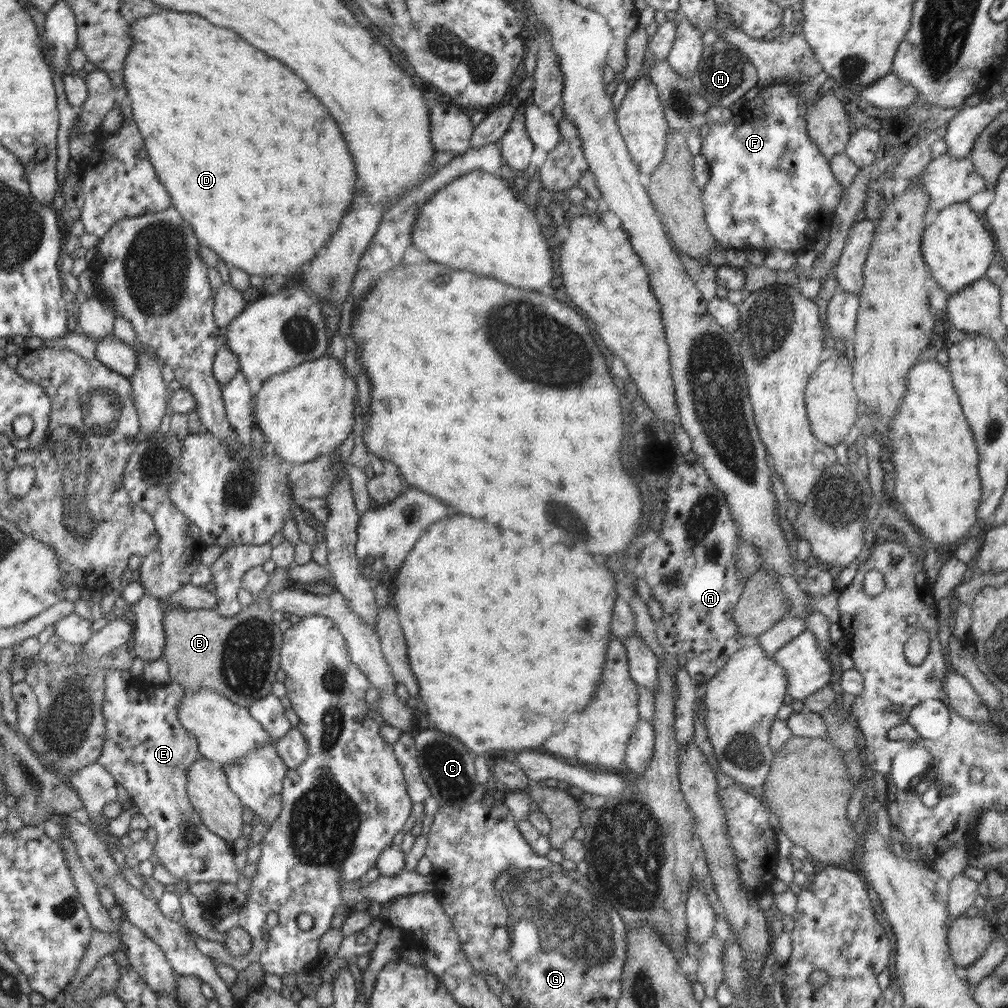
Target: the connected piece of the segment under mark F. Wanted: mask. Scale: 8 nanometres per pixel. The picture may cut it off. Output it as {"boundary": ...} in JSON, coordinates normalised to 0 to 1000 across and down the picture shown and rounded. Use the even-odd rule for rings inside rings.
{"boundary":[[[760,84],[745,100],[740,100],[733,113],[728,114],[723,120],[717,122],[700,123],[694,128],[695,150],[694,154],[702,160],[704,164],[704,177],[698,187],[695,187],[695,197],[697,198],[698,212],[702,226],[706,231],[707,237],[715,246],[730,247],[743,250],[745,247],[756,248],[762,251],[764,248],[773,246],[789,252],[799,247],[806,247],[809,242],[809,234],[815,228],[824,225],[826,210],[833,200],[836,193],[837,185],[835,185],[827,175],[822,159],[812,149],[812,144],[806,141],[801,130],[800,120],[800,102],[792,93],[790,84]]]}

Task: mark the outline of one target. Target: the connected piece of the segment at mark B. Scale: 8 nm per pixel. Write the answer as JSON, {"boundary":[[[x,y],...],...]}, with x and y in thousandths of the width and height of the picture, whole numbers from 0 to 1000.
{"boundary":[[[272,564],[267,569],[266,580],[253,590],[256,594],[228,613],[210,604],[169,602],[162,606],[162,653],[171,676],[188,687],[211,685],[244,702],[268,689],[278,663],[281,627],[277,619],[270,616],[267,593],[283,583],[285,567],[287,564]]]}

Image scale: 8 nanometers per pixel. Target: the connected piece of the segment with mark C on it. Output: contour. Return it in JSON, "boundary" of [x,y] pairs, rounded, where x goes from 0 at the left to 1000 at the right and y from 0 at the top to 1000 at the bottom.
{"boundary":[[[438,726],[434,735],[423,740],[420,745],[415,745],[414,742],[413,745],[417,768],[422,771],[424,780],[428,783],[428,790],[436,796],[437,800],[460,802],[483,790],[482,784],[472,772],[469,750],[466,749],[465,742],[462,742],[454,732]]]}

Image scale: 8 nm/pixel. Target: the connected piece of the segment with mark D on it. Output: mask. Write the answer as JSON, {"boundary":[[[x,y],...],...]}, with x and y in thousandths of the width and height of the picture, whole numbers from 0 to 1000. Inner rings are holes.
{"boundary":[[[159,7],[150,15],[137,17],[130,24],[128,32],[132,43],[124,56],[122,85],[125,86],[126,98],[131,106],[132,120],[143,138],[144,150],[157,179],[171,197],[170,204],[190,225],[198,242],[206,244],[222,260],[243,268],[247,273],[254,272],[263,276],[270,272],[280,272],[286,275],[293,270],[298,270],[298,266],[308,261],[313,251],[326,240],[339,216],[349,208],[351,189],[356,184],[348,151],[339,130],[336,125],[333,125],[333,120],[325,113],[319,102],[313,99],[313,95],[306,91],[302,79],[298,79],[286,65],[264,56],[256,48],[252,50],[246,42],[234,36],[234,32],[208,24],[206,20],[194,13],[177,12]]]}

